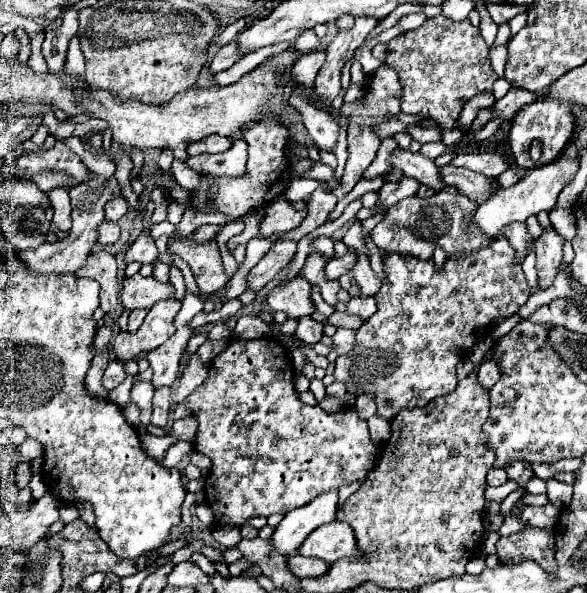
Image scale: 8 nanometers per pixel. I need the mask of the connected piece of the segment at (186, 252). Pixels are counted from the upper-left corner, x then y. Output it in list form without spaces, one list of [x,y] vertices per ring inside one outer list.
[[[169,241],[169,251],[183,257],[197,281],[197,287],[203,295],[211,295],[213,291],[225,287],[227,275],[221,265],[221,255],[215,241],[193,243],[193,241]]]

